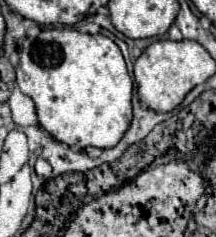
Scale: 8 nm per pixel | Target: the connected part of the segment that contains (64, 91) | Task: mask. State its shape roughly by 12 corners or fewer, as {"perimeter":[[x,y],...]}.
{"perimeter":[[72,28],[26,38],[16,84],[52,138],[120,142],[120,48]]}

